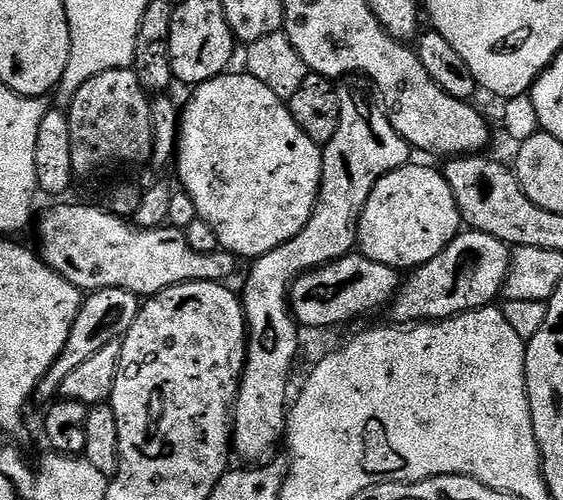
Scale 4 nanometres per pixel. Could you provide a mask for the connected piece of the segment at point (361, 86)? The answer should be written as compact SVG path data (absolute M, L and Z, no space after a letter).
M354 74L348 77L347 84L349 96L347 92L341 101L339 130L335 130L335 138L323 148L321 193L307 226L303 226L295 238L283 242L283 246L271 250L266 256L256 257L245 280L243 303L249 338L245 373L241 376L237 402L232 409L231 441L232 451L236 455L238 452L245 462L264 461L264 456L285 440L287 409L291 404L289 379L293 376L293 363L297 360L303 335L289 306L289 289L304 272L335 262L358 247L357 227L367 198L371 198L371 190L375 190L379 178L391 174L391 170L399 170L411 160L410 146L395 130L389 113L376 99L369 100L370 81Z

